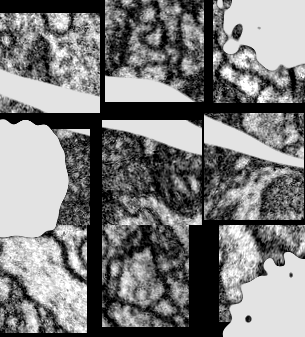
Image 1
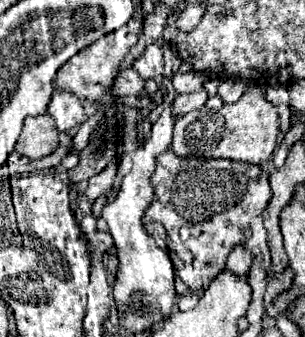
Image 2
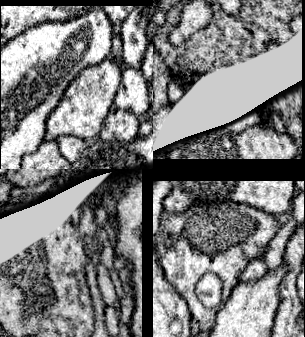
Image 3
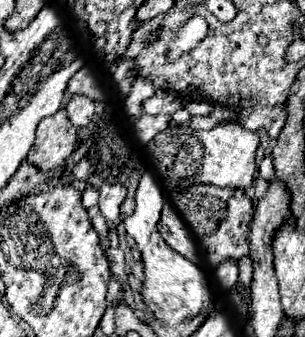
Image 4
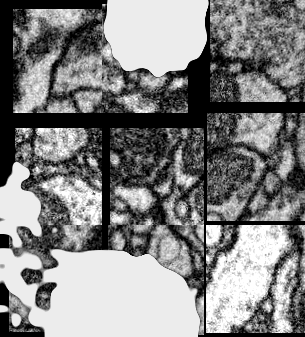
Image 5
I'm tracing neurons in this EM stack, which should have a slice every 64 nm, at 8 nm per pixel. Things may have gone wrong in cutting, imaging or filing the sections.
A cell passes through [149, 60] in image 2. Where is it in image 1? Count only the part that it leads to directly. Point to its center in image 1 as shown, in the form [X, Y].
[193, 38]

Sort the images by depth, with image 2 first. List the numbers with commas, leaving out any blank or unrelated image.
2, 4, 3, 5, 1

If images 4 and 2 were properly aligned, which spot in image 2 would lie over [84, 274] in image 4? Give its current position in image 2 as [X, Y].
[65, 267]

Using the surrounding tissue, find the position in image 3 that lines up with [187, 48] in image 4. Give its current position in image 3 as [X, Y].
[189, 32]

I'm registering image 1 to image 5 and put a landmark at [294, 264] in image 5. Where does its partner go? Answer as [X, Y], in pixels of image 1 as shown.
[12, 278]

